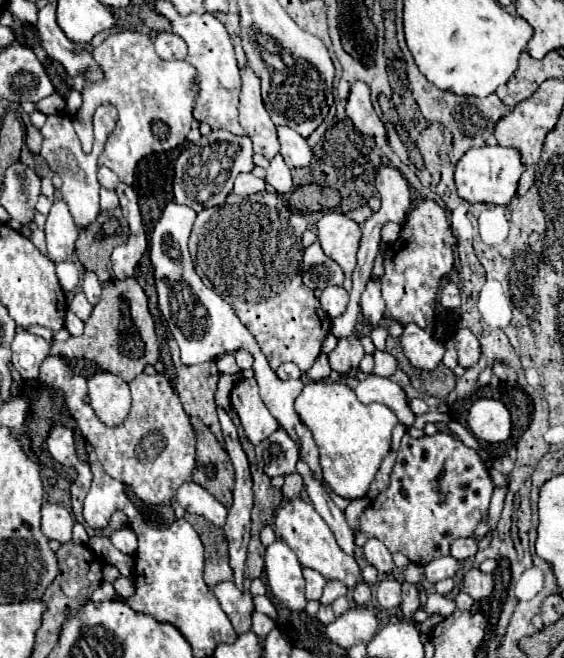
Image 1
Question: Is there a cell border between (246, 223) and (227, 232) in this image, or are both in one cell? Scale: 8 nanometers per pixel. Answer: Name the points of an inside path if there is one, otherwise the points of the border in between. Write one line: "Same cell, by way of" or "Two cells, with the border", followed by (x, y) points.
Same cell, by way of (231, 233)

